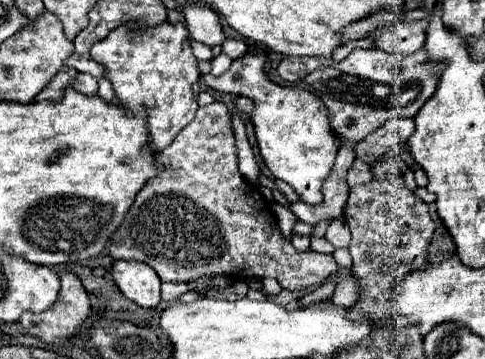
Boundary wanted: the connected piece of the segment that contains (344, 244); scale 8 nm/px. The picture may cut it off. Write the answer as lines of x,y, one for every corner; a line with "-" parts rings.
334,219
326,231
326,239
334,245
335,249
346,249
350,245
351,233
342,219

